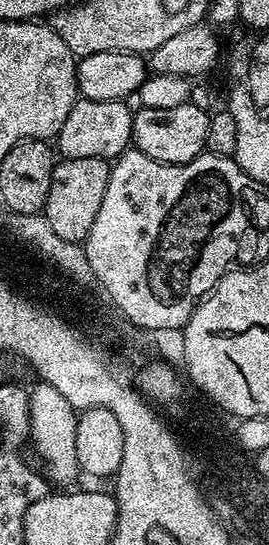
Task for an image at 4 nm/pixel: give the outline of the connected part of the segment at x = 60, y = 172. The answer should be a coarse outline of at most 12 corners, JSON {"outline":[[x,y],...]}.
{"outline":[[68,158],[54,168],[49,233],[81,243],[100,212],[111,163]]}

